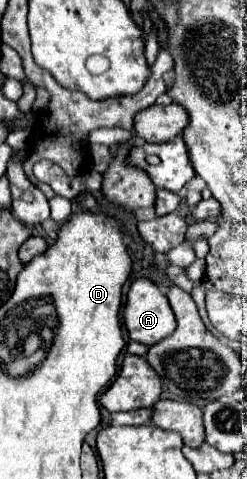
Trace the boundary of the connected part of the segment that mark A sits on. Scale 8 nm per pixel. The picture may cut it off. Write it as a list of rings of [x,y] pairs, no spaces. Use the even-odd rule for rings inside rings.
[[[136,279],[126,295],[124,325],[132,341],[156,345],[176,329],[176,317],[168,299],[148,279]]]

